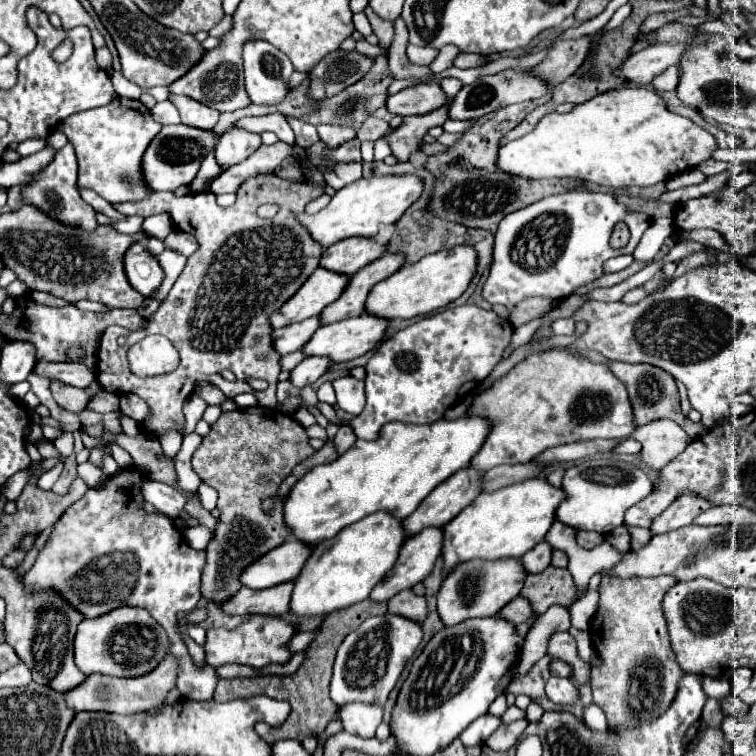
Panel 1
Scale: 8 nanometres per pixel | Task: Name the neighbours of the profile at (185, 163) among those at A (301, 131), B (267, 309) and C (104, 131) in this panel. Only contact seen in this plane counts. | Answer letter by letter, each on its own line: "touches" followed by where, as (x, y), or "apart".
A: apart
B: touches (162, 191)
C: touches (140, 161)

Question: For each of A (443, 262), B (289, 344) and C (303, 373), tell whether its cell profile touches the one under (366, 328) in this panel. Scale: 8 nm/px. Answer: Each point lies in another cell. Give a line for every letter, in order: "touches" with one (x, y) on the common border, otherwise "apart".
A: touches (379, 316)
B: touches (311, 337)
C: touches (321, 354)

